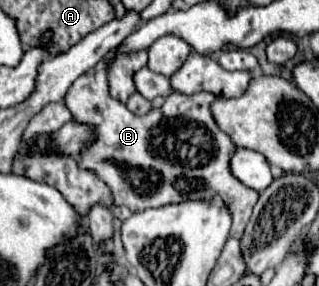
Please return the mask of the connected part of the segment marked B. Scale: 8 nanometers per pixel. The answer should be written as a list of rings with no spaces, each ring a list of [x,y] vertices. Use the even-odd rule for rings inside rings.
[[[114,50],[96,64],[96,74],[82,74],[64,96],[68,108],[76,114],[76,122],[92,124],[98,134],[96,142],[76,156],[78,164],[94,170],[98,178],[110,186],[114,204],[124,204],[132,212],[220,196],[232,216],[230,236],[242,238],[258,200],[258,192],[244,186],[230,172],[230,158],[236,146],[230,136],[218,128],[210,112],[210,104],[216,100],[216,94],[196,92],[186,96],[174,92],[166,98],[162,108],[136,116],[108,94],[106,70],[112,58]]]

